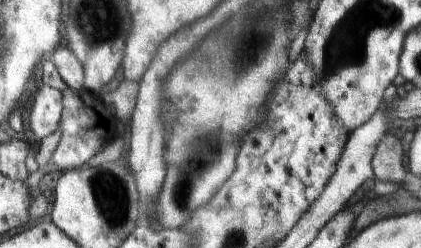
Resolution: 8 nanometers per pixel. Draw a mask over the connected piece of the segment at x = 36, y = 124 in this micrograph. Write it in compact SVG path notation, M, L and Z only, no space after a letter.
M43 84L32 102L30 127L38 141L61 129L65 113L65 93Z

